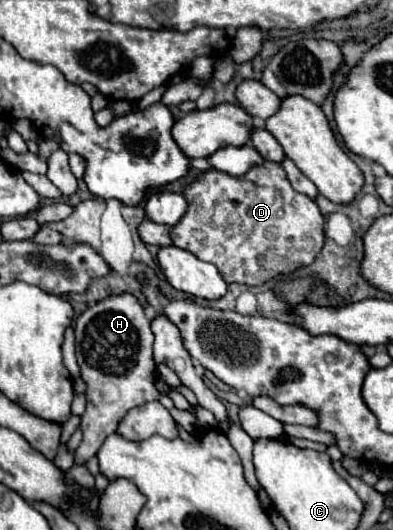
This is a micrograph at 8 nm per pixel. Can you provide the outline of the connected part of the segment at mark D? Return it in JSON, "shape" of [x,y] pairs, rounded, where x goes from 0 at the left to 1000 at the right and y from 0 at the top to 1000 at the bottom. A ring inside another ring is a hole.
{"shape":[[[700,306],[649,313],[613,336],[532,321],[471,358],[471,374],[481,392],[435,430],[440,460],[547,498],[583,536],[674,536],[710,517],[791,498],[822,468],[827,411],[812,389],[786,370],[751,362],[725,321]]]}

